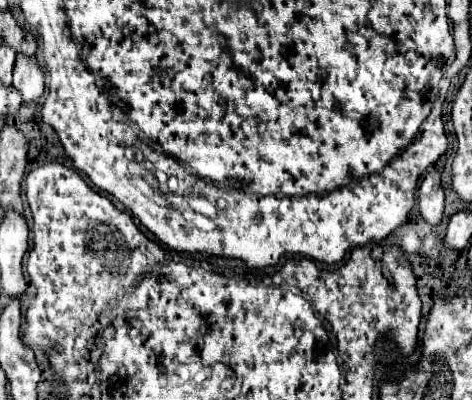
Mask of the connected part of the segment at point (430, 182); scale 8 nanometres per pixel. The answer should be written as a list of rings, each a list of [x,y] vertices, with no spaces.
[[[435,168],[429,170],[421,182],[419,208],[421,208],[421,216],[429,224],[435,226],[441,222],[443,208],[445,208],[445,194],[443,194],[443,186],[441,186],[441,172]]]

